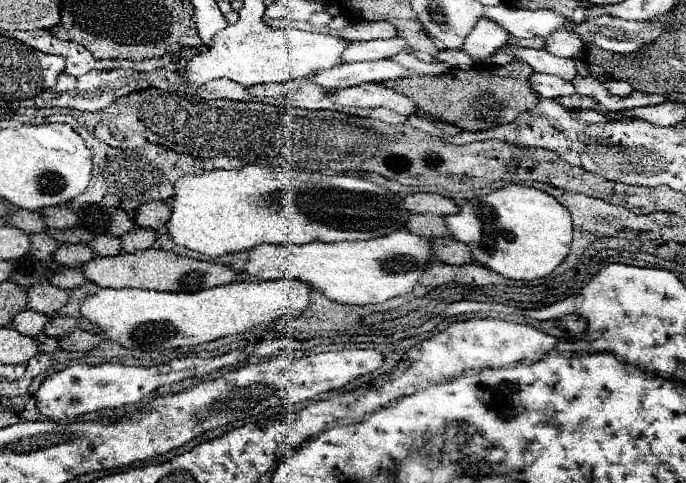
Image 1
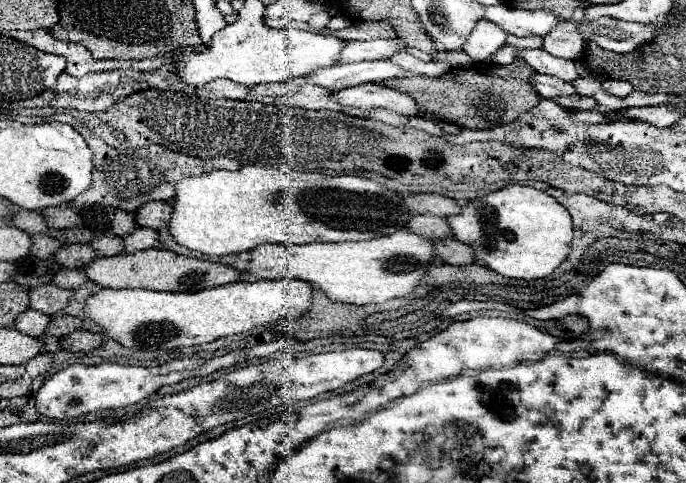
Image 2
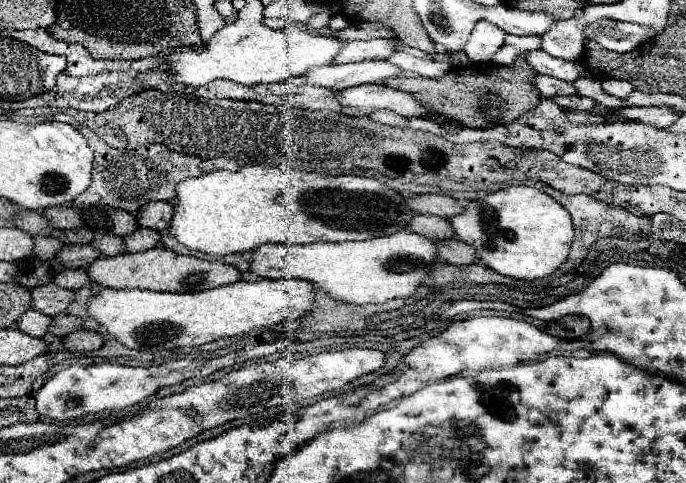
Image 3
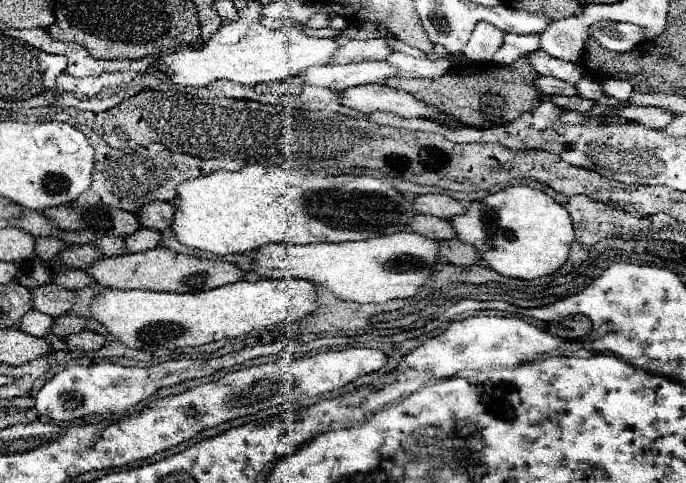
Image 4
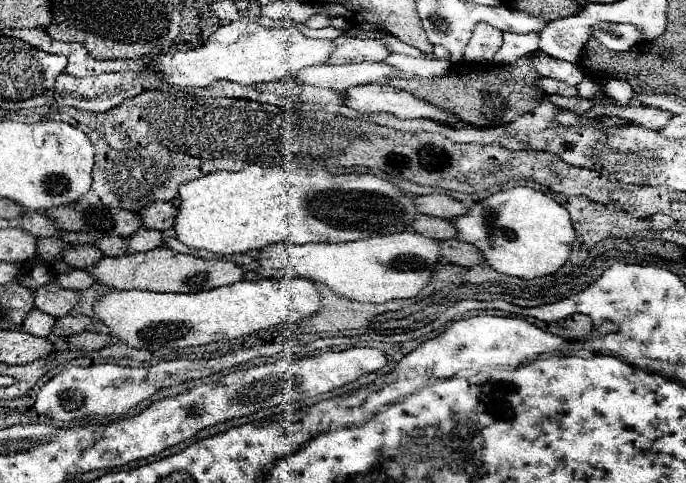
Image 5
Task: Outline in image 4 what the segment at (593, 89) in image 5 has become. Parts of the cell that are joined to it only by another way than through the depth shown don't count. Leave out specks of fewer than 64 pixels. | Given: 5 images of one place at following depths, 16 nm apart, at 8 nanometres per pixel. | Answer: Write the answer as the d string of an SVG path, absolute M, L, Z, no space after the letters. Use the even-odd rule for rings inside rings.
M584 76L584 80L580 80L580 84L576 84L576 88L578 88L578 94L584 96L584 98L592 98L592 100L604 104L604 106L620 106L620 102L616 98L604 94L600 82L596 82L588 76Z

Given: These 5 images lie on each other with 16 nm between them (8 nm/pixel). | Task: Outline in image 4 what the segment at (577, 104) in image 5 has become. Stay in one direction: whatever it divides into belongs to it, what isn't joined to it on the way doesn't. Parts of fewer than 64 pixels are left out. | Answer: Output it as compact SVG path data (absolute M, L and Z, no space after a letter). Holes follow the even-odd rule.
M550 96L550 102L554 102L556 106L560 106L562 110L574 110L574 112L588 112L594 106L594 100L588 98L580 98L580 96Z

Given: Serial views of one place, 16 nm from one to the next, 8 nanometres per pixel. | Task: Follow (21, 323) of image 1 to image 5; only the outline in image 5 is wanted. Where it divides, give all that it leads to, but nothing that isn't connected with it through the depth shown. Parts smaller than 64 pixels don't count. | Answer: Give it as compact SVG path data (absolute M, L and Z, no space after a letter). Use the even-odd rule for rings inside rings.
M32 310L26 320L24 320L24 332L30 332L34 336L50 336L52 330L54 330L54 324L56 324L56 318L50 316L50 314L44 314L40 310Z

